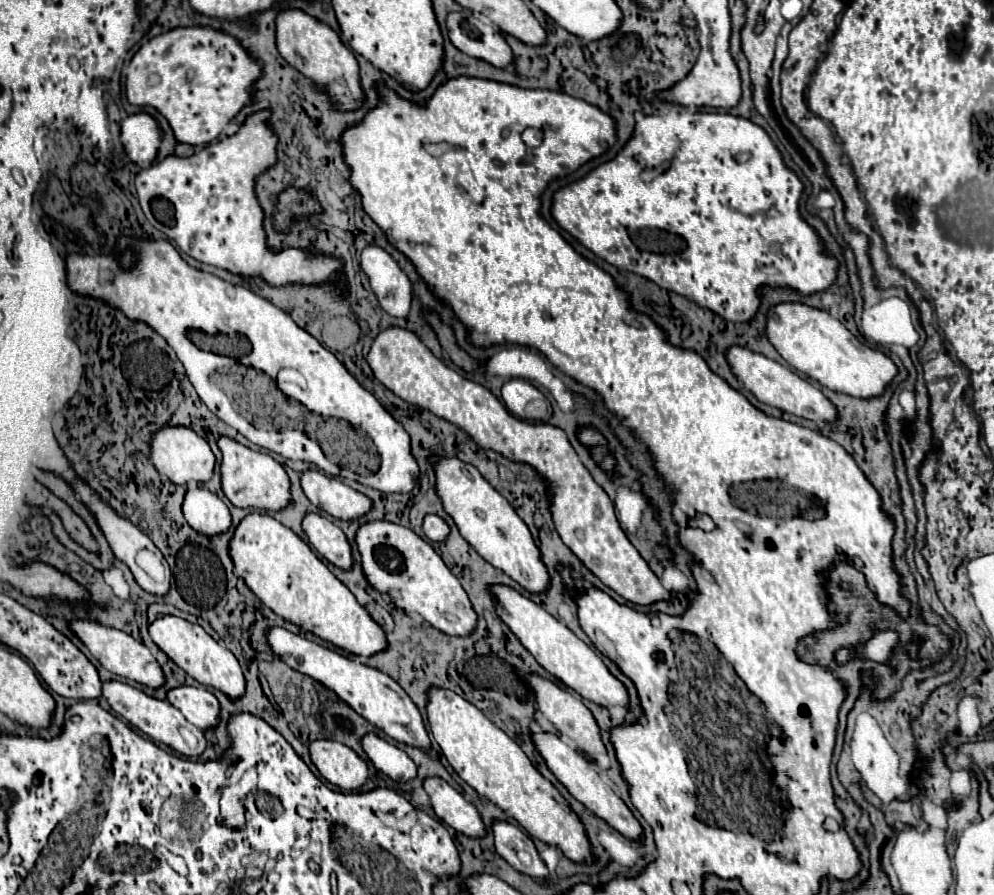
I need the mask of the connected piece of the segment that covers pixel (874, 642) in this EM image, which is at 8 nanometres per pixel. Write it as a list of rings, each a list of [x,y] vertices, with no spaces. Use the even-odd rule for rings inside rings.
[[[879,631],[875,633],[875,637],[871,641],[865,643],[865,647],[861,649],[863,657],[873,659],[873,661],[887,661],[891,647],[895,647],[897,643],[897,635],[893,631]]]

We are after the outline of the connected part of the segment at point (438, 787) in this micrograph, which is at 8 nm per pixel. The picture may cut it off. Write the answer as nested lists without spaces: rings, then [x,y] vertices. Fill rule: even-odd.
[[[427,777],[423,781],[423,789],[431,799],[431,807],[435,815],[449,827],[469,837],[485,835],[483,821],[473,803],[469,803],[459,791],[455,791],[441,777]]]

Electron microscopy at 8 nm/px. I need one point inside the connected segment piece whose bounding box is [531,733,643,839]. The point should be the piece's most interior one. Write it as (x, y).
(581, 780)

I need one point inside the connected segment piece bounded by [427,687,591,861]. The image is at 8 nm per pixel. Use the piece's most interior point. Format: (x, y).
(482, 755)

